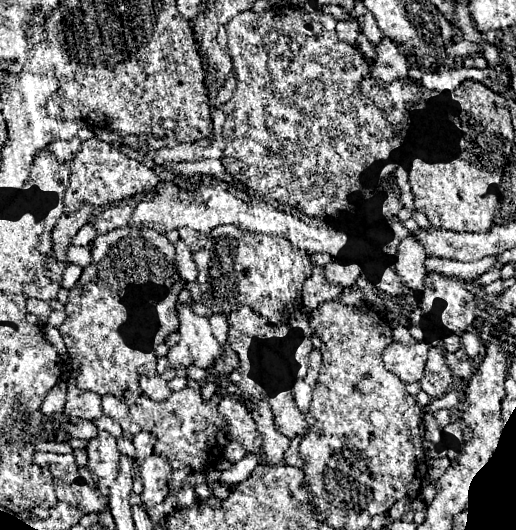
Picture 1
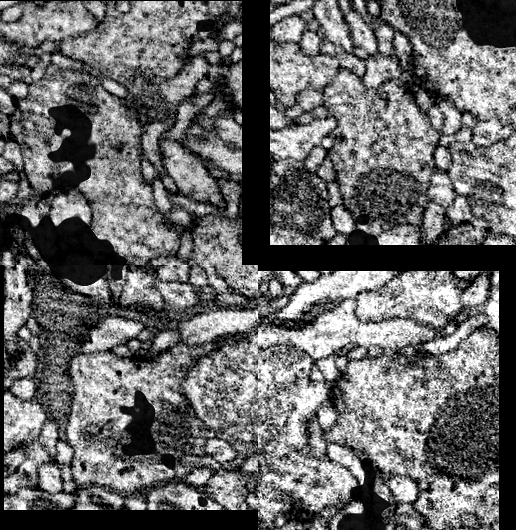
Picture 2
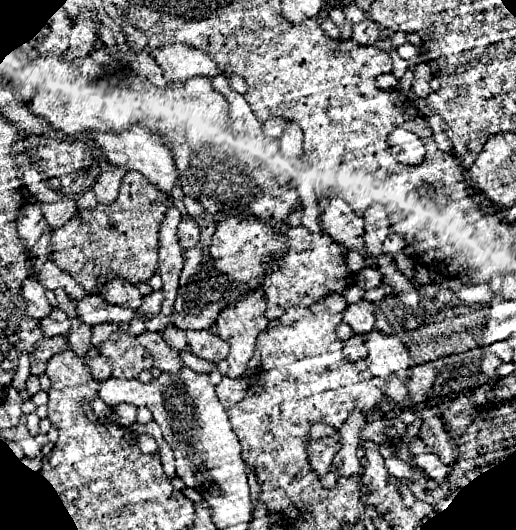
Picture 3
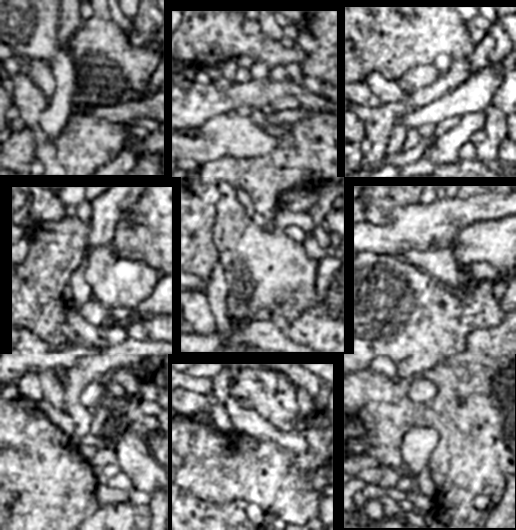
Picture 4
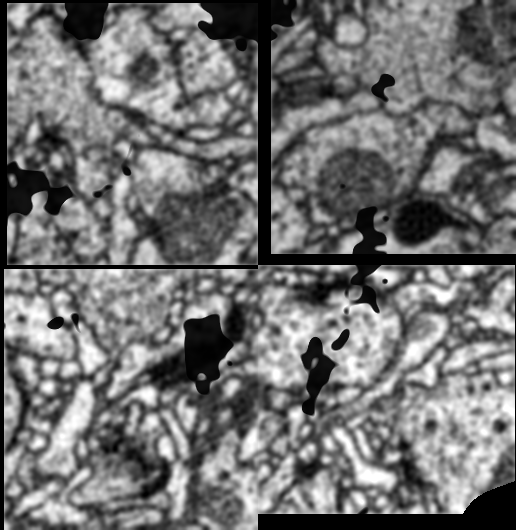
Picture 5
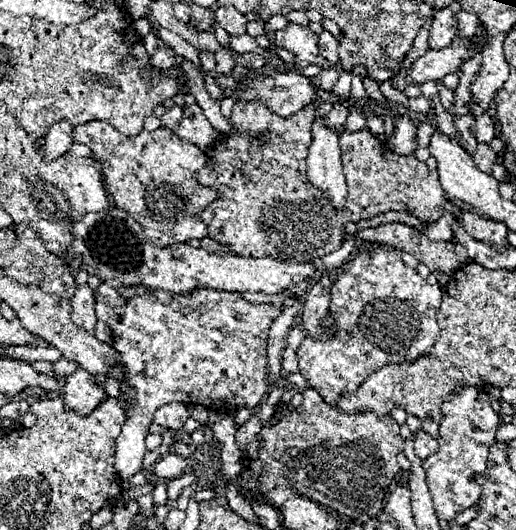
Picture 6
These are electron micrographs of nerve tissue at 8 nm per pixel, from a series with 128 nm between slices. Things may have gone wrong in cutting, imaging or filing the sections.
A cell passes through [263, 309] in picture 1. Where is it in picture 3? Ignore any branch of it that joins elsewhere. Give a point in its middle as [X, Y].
[297, 267]

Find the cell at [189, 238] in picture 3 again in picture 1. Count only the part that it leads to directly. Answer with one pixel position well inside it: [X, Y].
[186, 266]

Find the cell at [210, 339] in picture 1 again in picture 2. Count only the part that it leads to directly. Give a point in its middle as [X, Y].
[295, 144]

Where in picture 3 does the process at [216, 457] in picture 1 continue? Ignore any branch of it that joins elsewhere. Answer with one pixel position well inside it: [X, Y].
[129, 357]

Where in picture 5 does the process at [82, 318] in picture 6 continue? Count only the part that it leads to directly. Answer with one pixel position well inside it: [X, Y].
[438, 273]

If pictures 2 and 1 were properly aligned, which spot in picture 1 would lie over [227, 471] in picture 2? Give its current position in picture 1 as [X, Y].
[371, 65]

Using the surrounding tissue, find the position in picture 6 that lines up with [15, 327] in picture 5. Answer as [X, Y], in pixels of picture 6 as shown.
[488, 41]

